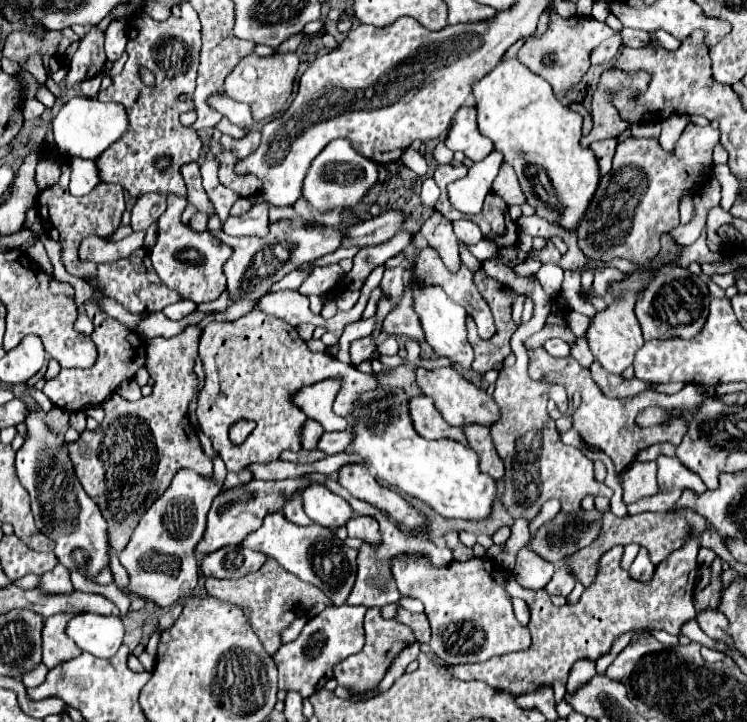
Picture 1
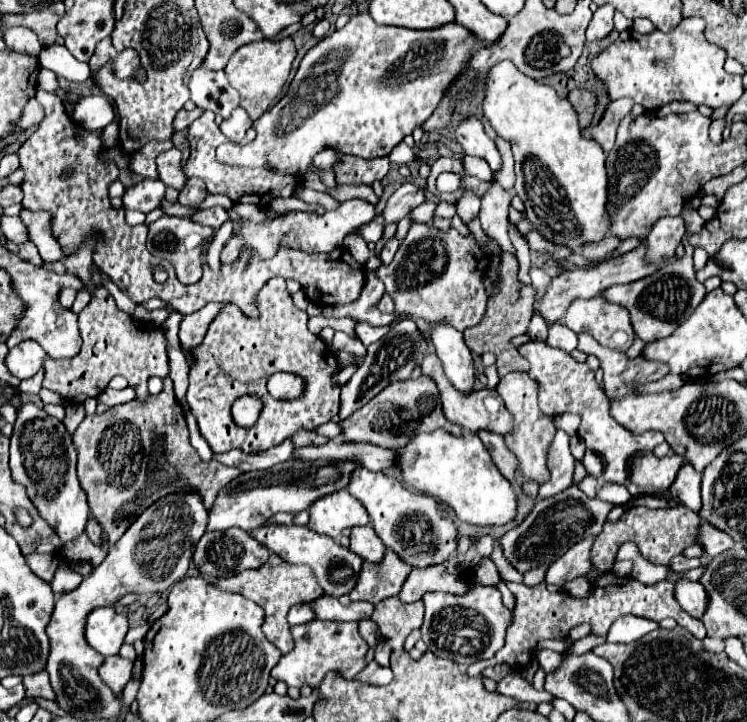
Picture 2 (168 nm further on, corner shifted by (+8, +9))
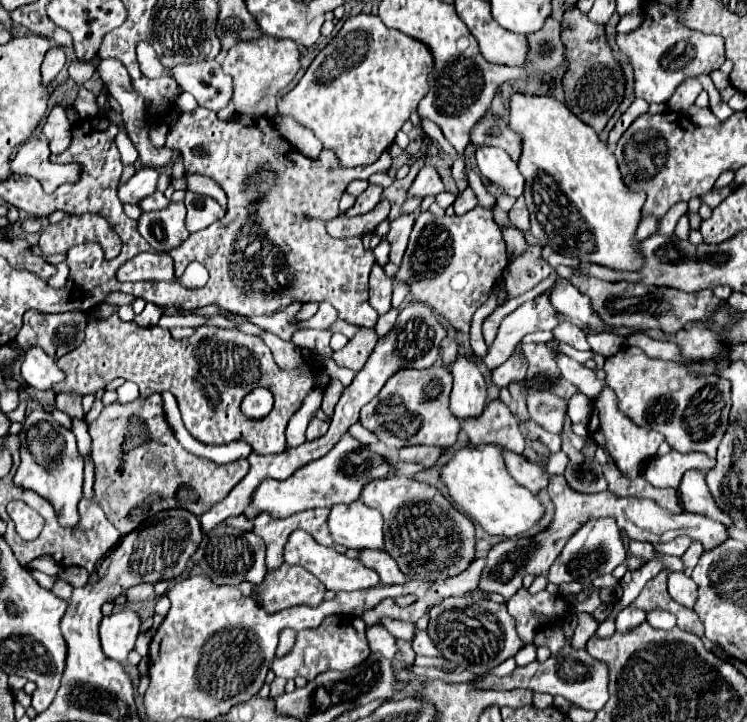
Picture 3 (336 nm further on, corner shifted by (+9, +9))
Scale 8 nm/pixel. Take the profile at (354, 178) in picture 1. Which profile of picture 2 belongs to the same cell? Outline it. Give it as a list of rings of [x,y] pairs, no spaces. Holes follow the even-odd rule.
[[[322,150],[322,152],[318,152],[318,154],[314,156],[314,164],[316,164],[318,168],[322,168],[322,170],[332,170],[336,156],[338,156],[336,150]]]

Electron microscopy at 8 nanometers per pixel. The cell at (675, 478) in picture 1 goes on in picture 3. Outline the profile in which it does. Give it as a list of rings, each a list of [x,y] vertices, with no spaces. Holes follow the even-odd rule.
[[[689,470],[685,472],[681,484],[679,484],[679,496],[683,502],[683,508],[687,512],[695,512],[695,514],[703,514],[707,518],[713,518],[721,524],[731,524],[731,518],[725,516],[719,506],[715,504],[707,484],[705,484],[705,474],[697,472],[697,470]]]

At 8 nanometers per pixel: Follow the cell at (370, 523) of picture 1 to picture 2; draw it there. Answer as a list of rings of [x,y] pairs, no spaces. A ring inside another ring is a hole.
[[[352,528],[350,550],[372,564],[380,564],[384,560],[386,546],[376,536],[374,528]]]

